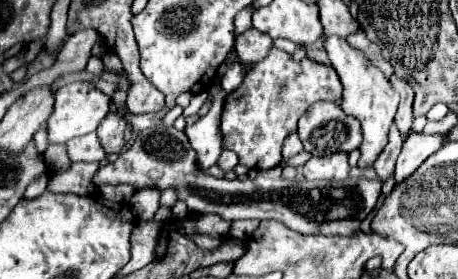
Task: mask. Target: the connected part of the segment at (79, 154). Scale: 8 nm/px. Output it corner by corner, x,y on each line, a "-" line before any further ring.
95,132
69,140
65,146
67,146
67,154
71,162
101,162
105,158
105,152

